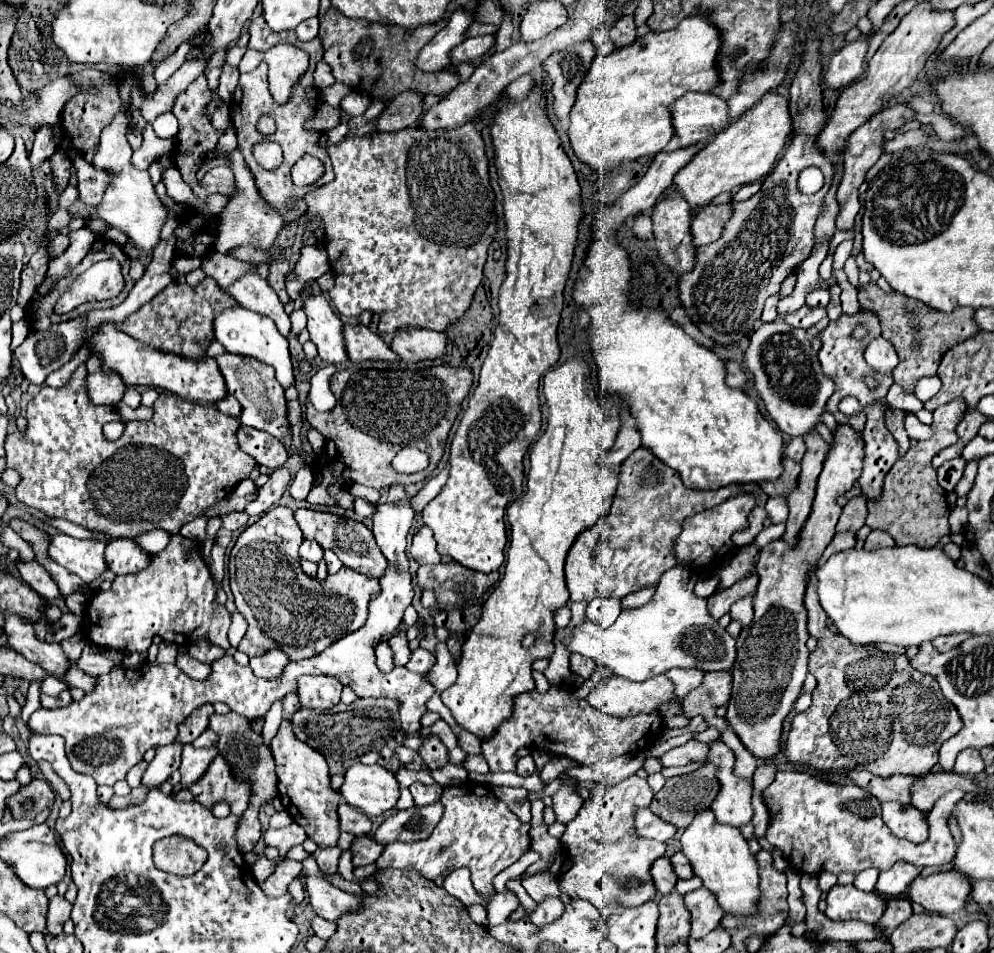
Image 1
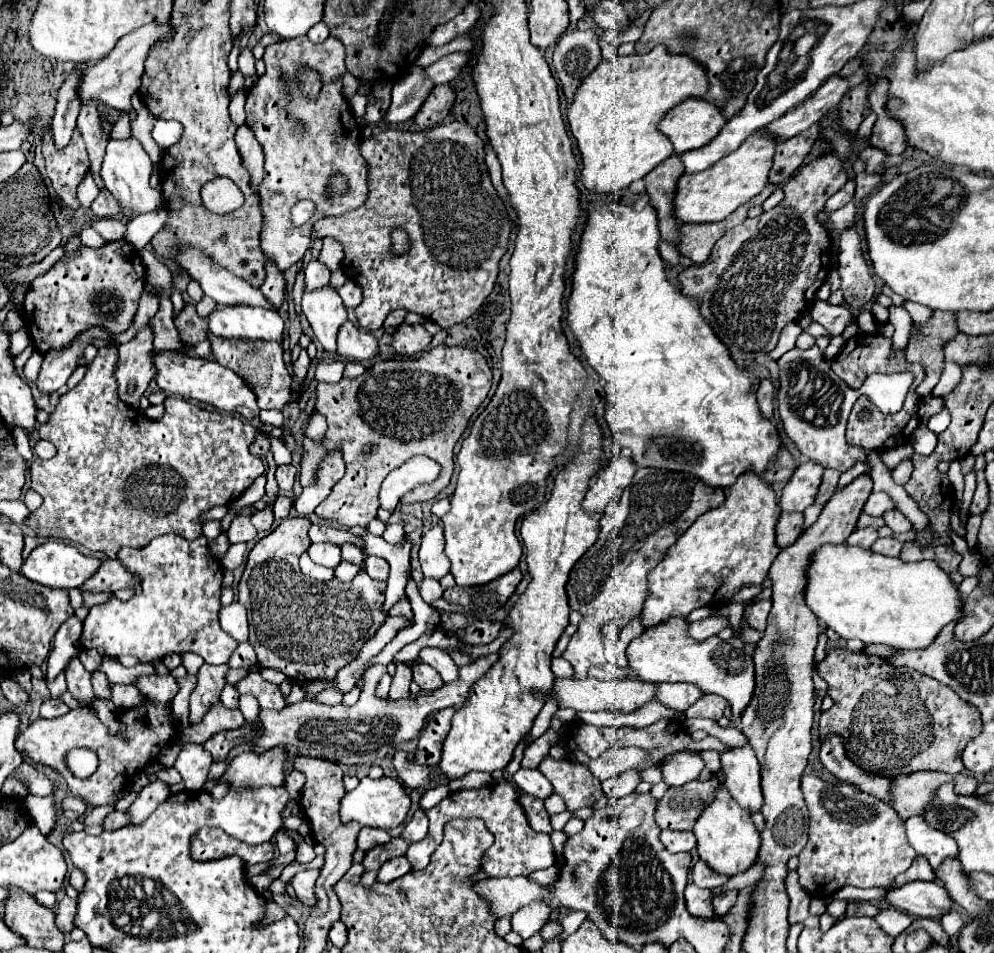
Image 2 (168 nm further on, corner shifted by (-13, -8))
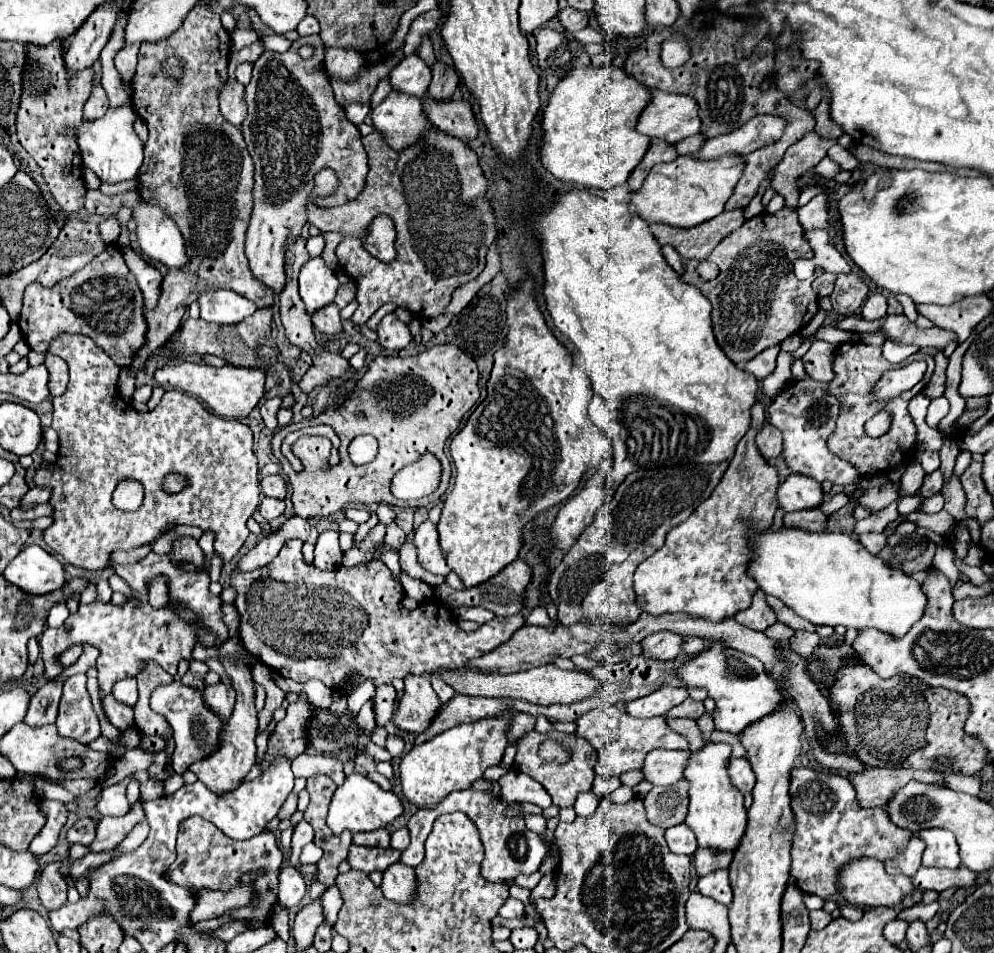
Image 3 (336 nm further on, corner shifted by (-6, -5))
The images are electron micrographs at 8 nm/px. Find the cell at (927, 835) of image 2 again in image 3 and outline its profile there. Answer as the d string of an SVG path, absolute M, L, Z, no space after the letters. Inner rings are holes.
M928 828L918 832L920 838L926 840L926 850L922 856L922 866L942 866L942 868L958 868L958 844L954 834L944 828Z

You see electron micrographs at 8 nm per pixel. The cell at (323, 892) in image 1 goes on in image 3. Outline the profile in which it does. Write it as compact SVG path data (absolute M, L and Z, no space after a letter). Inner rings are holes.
M284 866L280 872L280 892L278 892L278 904L284 908L294 908L302 902L306 894L306 882L298 868Z

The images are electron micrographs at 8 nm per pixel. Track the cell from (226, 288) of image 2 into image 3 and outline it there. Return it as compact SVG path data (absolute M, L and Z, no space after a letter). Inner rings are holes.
M140 200L132 216L136 220L138 244L148 258L162 262L168 268L186 264L182 234L162 208Z

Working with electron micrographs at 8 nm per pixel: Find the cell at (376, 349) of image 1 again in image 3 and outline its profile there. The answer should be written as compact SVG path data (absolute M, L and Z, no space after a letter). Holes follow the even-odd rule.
M328 304L324 306L322 310L316 310L312 314L312 324L314 328L318 328L320 332L328 334L328 336L334 336L334 334L340 334L342 332L342 320L340 320L340 314L338 314L338 306L336 304Z

